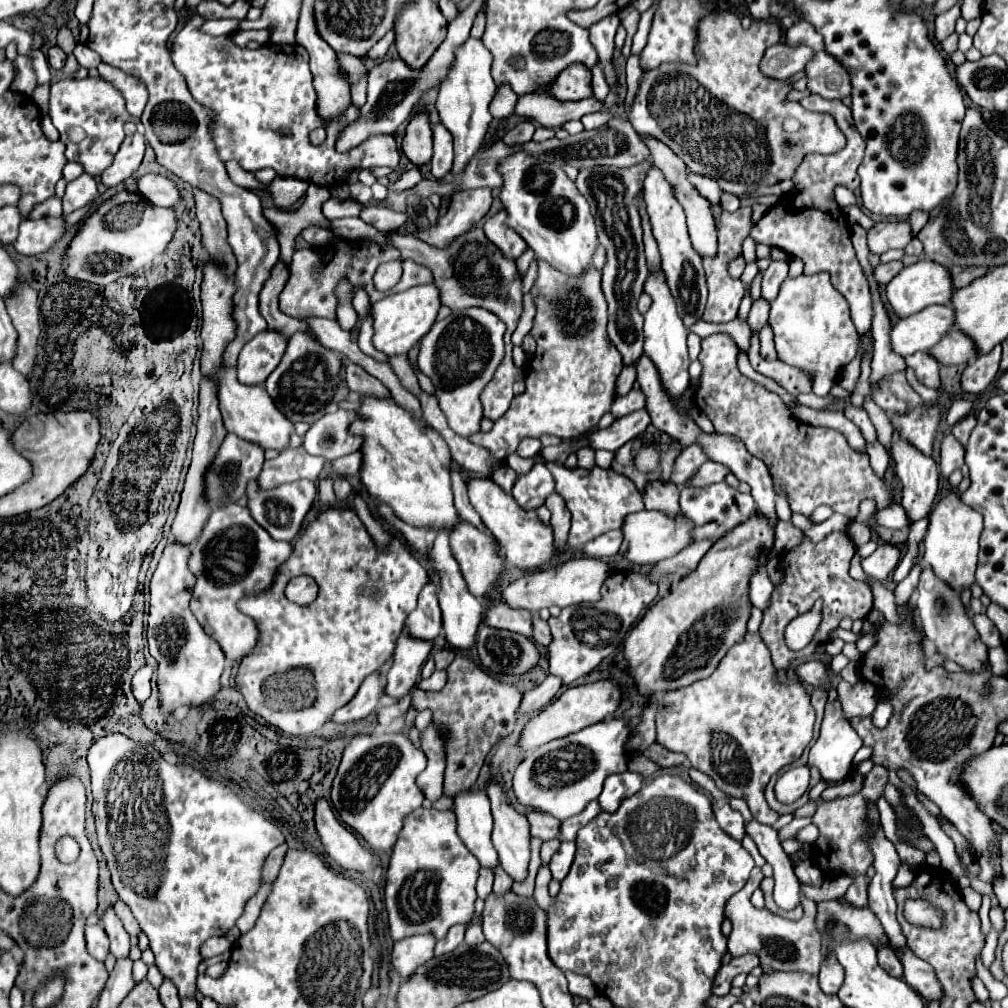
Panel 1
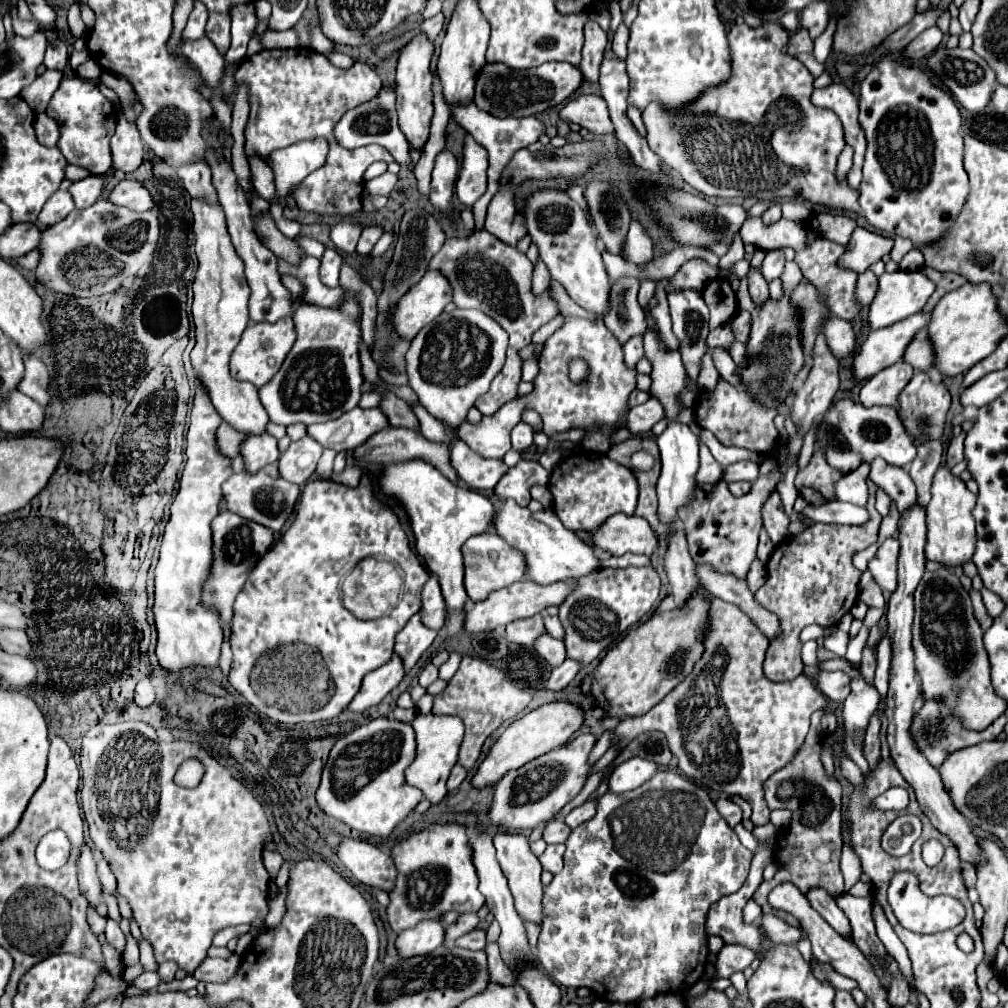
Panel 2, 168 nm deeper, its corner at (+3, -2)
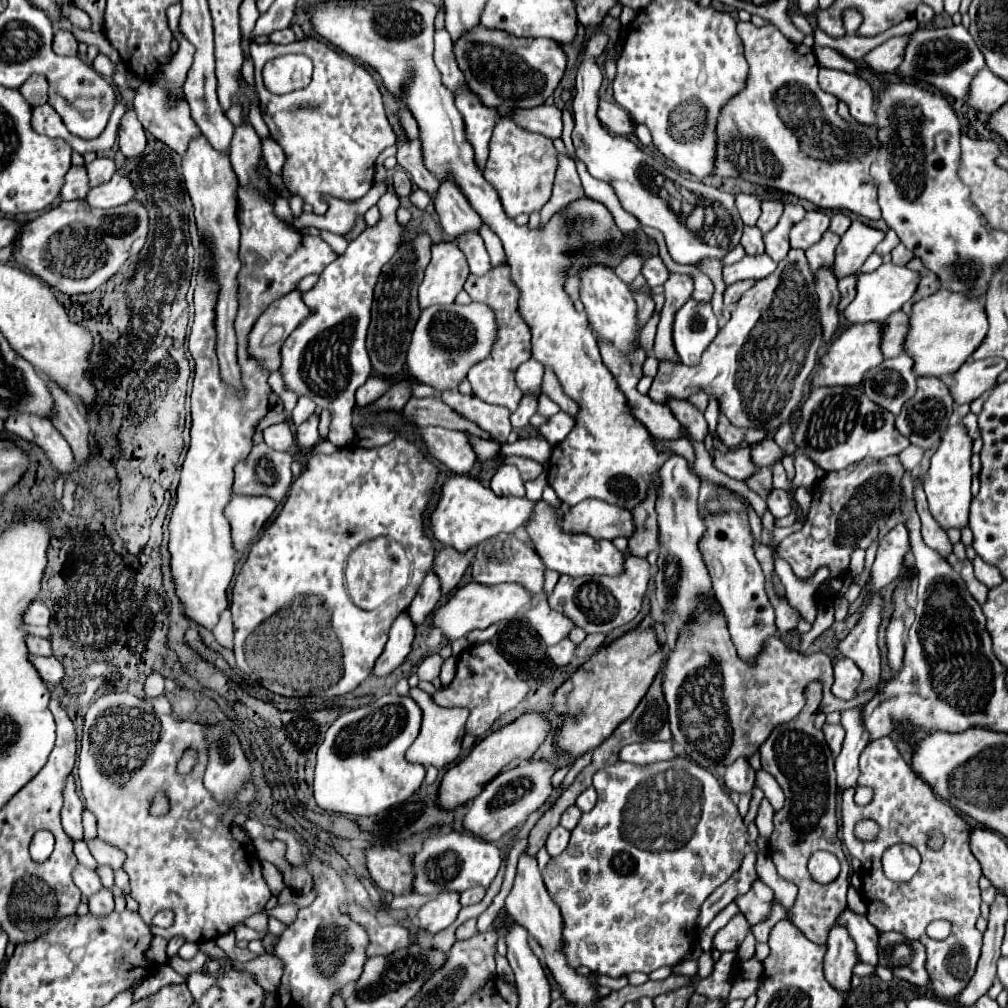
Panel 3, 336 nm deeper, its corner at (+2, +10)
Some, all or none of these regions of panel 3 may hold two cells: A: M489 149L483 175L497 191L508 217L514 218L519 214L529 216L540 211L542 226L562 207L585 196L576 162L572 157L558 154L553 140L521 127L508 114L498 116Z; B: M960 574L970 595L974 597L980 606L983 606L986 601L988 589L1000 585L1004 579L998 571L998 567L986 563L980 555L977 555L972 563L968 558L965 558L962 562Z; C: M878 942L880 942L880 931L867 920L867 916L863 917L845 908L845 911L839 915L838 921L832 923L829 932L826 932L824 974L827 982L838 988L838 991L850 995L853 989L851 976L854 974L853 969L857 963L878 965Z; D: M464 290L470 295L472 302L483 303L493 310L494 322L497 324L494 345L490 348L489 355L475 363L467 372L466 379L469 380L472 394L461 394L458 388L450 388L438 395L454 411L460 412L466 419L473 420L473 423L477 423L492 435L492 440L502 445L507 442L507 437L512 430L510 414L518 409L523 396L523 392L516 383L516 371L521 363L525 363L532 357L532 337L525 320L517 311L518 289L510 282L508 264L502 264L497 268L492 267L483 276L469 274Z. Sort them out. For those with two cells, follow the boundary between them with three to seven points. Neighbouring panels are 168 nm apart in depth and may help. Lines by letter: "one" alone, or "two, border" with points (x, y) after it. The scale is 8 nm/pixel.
A: two, border (558, 154), (558, 167), (555, 171), (551, 194), (540, 210)
B: two, border (972, 563), (973, 573), (988, 588)
C: two, border (838, 921), (847, 928), (855, 944), (860, 961)
D: two, border (471, 394), (485, 402), (501, 405), (510, 413)

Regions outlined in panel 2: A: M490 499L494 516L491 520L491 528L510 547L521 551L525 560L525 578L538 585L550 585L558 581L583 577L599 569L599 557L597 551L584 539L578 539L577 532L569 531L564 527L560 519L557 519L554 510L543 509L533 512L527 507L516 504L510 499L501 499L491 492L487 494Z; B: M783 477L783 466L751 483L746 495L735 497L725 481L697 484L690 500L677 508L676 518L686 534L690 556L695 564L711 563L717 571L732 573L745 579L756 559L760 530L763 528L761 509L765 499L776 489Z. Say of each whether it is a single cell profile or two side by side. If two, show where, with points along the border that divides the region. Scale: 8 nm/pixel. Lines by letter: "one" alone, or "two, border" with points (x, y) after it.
A: one
B: one

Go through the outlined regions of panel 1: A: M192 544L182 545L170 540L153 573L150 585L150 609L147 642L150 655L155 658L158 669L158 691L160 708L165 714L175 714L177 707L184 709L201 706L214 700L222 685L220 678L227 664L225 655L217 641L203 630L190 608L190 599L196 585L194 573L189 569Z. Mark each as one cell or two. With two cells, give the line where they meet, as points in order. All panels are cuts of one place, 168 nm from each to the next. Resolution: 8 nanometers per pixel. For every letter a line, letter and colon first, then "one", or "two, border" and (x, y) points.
A: one

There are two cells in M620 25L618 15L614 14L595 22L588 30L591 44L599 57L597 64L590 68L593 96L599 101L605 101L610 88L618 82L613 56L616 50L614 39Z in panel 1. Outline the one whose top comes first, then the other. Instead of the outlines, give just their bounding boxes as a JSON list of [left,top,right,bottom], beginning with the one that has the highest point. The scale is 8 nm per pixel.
[[588,14,620,88],[590,62,609,101]]

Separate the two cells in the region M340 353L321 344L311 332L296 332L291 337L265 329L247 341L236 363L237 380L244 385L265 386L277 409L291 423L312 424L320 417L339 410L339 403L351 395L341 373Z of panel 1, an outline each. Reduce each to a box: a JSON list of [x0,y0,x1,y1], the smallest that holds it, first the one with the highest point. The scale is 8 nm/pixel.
[[236,329,288,385],[264,332,351,424]]

